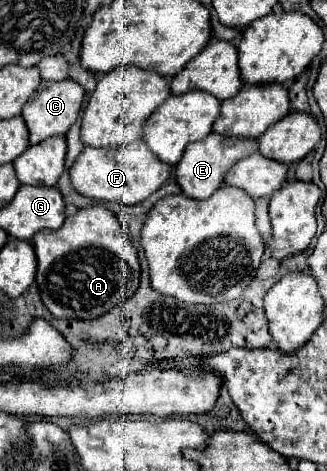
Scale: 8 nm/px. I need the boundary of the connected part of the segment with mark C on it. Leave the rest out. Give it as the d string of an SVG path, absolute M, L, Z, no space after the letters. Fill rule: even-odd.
M71 80L45 82L43 88L39 88L37 94L31 98L31 102L23 106L23 112L21 112L29 128L29 142L39 144L41 140L51 136L65 136L67 130L77 120L81 104L83 104L83 88L77 82L71 82Z

